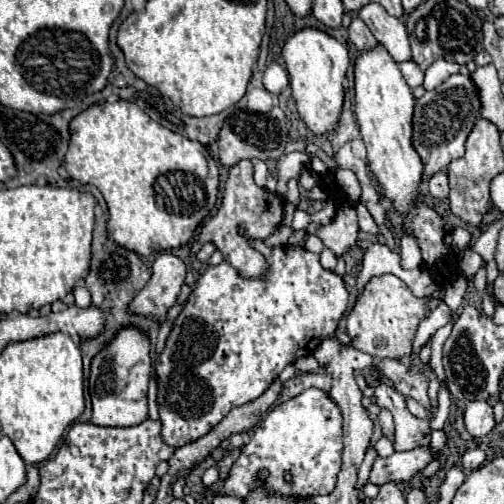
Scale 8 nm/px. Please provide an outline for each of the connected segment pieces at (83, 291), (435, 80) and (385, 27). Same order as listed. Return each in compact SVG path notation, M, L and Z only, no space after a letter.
M78 283L74 289L72 289L72 293L74 293L74 299L76 299L76 305L82 309L82 307L88 307L90 305L90 293L88 293L88 289L82 285L82 283Z
M438 59L434 61L428 69L426 69L426 77L424 77L424 87L426 91L436 89L442 81L446 81L452 73L458 73L460 65L456 61L446 61L446 59Z
M368 3L358 11L358 17L368 25L372 35L388 49L396 63L408 61L410 57L410 43L404 21L398 17L388 15L388 11L380 3Z

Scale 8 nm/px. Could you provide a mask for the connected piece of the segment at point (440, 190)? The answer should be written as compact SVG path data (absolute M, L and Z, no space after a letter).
M440 171L436 173L430 181L428 181L428 191L434 199L446 199L448 197L448 177L446 177L446 171Z

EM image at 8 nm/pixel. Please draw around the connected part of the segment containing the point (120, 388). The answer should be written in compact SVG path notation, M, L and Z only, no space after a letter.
M136 325L118 329L114 339L92 359L88 393L92 397L92 423L102 427L132 427L148 417L146 391L152 371L150 339Z

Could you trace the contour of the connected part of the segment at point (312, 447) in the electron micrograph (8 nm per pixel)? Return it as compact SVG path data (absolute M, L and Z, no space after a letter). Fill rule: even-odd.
M312 387L312 389L302 391L294 399L280 403L262 419L262 423L254 431L252 439L242 447L240 457L234 461L234 465L228 473L228 479L224 481L222 493L244 499L246 493L256 487L258 469L268 469L270 477L266 479L266 487L274 493L300 495L300 497L328 495L328 493L332 493L332 489L336 485L336 475L340 471L340 465L342 465L342 413L340 413L338 405L334 405L334 399L326 391ZM284 471L292 473L292 483L284 481Z

